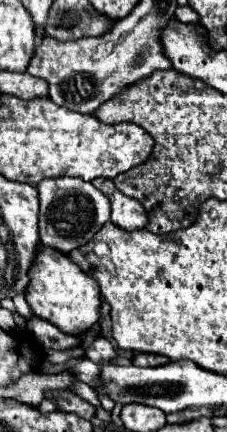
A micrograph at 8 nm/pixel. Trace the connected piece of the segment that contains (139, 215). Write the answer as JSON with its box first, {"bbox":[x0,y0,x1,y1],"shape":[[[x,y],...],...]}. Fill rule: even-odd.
{"bbox":[93,178,147,230],"shape":[[[95,178],[93,186],[99,188],[105,196],[109,196],[111,202],[111,222],[117,224],[119,228],[125,230],[137,230],[137,228],[145,228],[147,224],[147,212],[143,208],[143,204],[139,200],[133,200],[129,196],[125,196],[123,192],[119,192],[113,184],[113,180],[107,178]]]}

